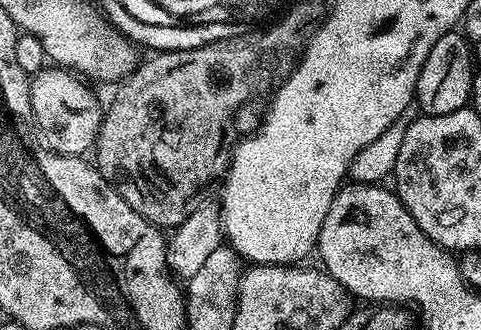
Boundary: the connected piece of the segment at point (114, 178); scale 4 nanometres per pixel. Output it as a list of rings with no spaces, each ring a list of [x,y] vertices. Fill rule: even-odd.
[[[266,27],[260,33],[247,31],[244,34],[236,35],[235,38],[220,39],[218,42],[208,43],[207,46],[194,47],[191,50],[155,52],[153,55],[148,56],[150,58],[130,78],[127,76],[121,82],[123,85],[119,87],[118,94],[115,95],[114,102],[110,105],[110,110],[109,107],[105,110],[102,125],[98,129],[98,139],[96,142],[96,154],[98,153],[96,168],[98,172],[102,174],[104,180],[110,182],[118,190],[119,195],[144,220],[151,221],[153,225],[157,225],[163,230],[173,230],[180,223],[184,223],[184,219],[188,219],[188,215],[192,215],[192,211],[196,211],[196,207],[207,204],[211,200],[210,188],[214,184],[215,188],[225,178],[232,156],[228,145],[226,149],[225,143],[222,142],[226,137],[226,124],[228,126],[231,124],[232,118],[244,102],[261,98],[261,93],[267,92],[266,94],[269,94],[275,88],[276,83],[281,82],[285,78],[286,74],[294,68],[299,60],[302,50],[306,47],[306,43],[307,41],[302,37],[298,37],[298,41],[286,41],[286,37],[274,37],[274,33]]]

